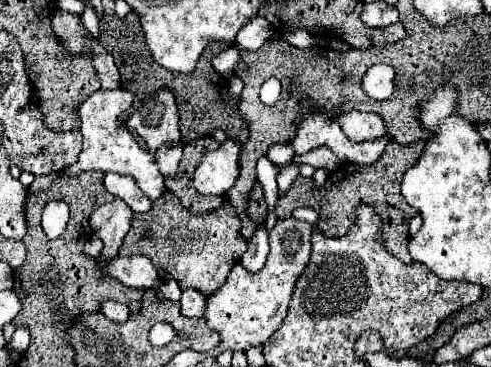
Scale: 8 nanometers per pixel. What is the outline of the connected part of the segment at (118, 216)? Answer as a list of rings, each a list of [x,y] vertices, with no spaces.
[[[113,199],[111,203],[105,203],[93,211],[89,219],[91,227],[95,229],[97,237],[101,237],[101,241],[105,243],[101,255],[97,257],[99,265],[101,261],[115,257],[119,253],[121,241],[131,227],[131,219],[133,211],[131,207],[127,207],[127,203],[123,203],[123,199]]]

